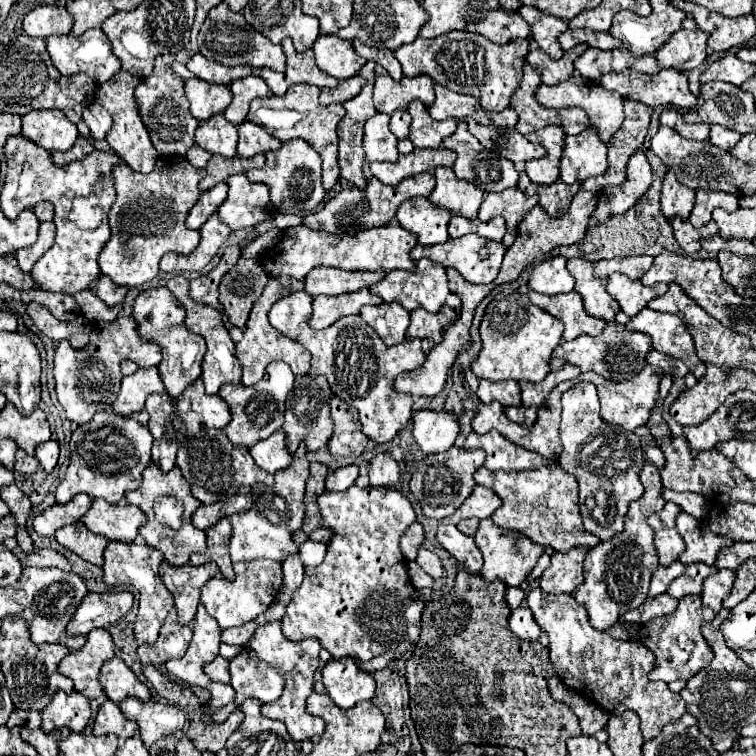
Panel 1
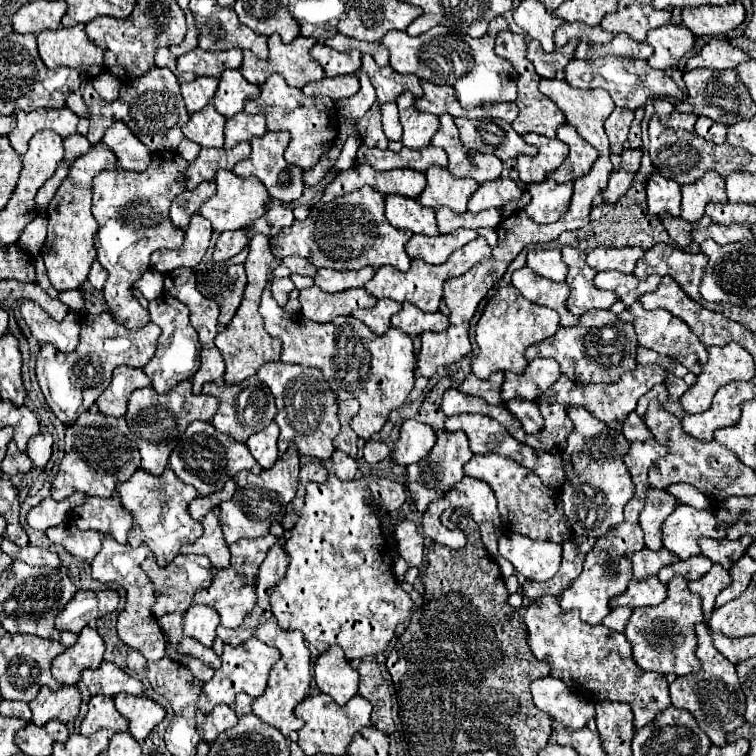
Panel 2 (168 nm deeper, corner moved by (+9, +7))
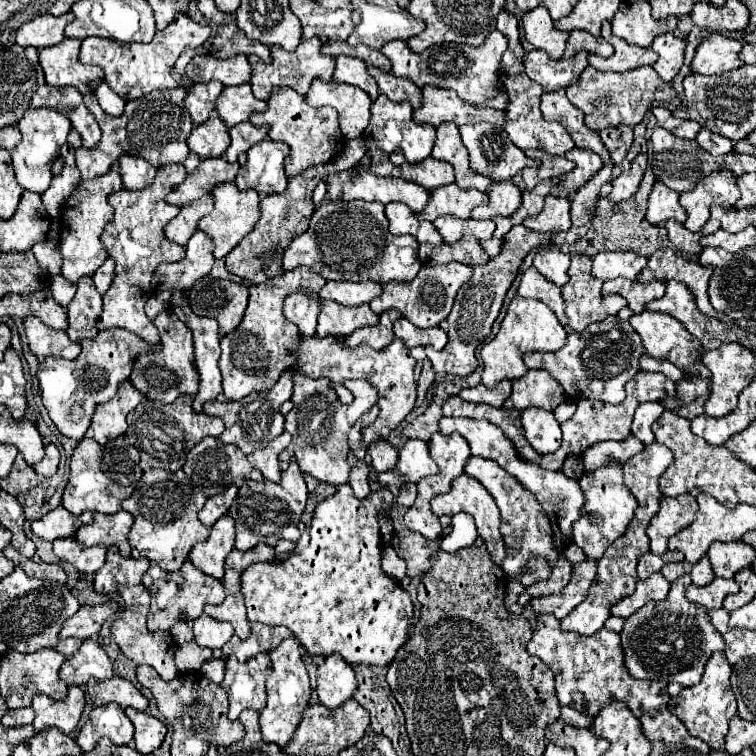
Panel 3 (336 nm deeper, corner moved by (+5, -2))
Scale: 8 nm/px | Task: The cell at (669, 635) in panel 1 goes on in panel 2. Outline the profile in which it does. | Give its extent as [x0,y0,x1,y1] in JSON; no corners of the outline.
[625,576,703,674]

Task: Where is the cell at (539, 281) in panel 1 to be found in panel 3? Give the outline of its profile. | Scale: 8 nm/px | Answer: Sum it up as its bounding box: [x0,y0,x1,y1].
[533,249,569,285]

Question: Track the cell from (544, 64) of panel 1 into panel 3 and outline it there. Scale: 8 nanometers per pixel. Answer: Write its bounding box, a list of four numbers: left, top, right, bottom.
[523,49,587,91]

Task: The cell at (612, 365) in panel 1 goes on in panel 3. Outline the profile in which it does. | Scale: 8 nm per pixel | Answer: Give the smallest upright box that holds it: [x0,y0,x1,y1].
[523,315,643,403]

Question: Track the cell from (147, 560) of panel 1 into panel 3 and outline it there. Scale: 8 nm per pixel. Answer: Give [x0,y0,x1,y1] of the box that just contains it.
[93,547,177,681]

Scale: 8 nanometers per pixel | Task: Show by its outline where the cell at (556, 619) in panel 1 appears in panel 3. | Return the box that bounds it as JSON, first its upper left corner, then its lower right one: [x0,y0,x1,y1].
[527,615,669,717]

